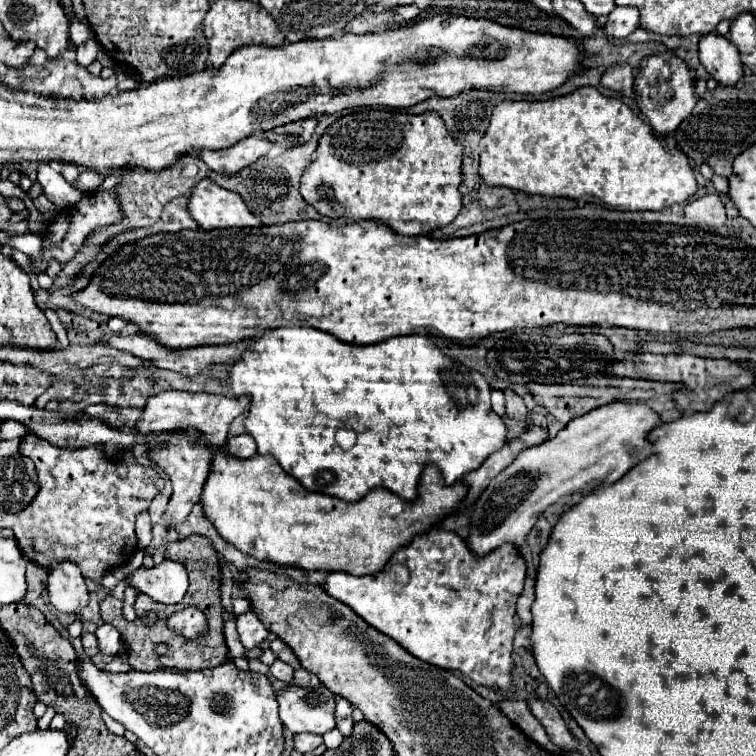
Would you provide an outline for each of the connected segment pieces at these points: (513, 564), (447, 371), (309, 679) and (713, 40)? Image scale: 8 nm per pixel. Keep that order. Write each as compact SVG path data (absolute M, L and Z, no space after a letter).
M431 529L391 557L389 577L393 577L393 563L407 569L407 583L401 587L383 583L383 571L365 577L335 571L327 575L323 589L421 661L457 669L477 685L497 687L507 695L513 669L513 603L517 603L525 585L525 561L517 549L503 545L503 549L475 561L455 533Z
M285 325L279 329L271 329L265 335L261 335L259 339L255 339L249 345L249 349L245 349L241 353L241 357L235 359L235 363L231 365L231 371L229 371L229 385L231 385L235 395L249 395L251 397L251 411L245 419L245 427L247 427L247 433L255 439L257 453L273 455L277 459L277 463L283 467L283 471L293 475L307 489L317 491L317 493L325 493L325 495L331 495L331 497L337 497L343 501L359 501L373 487L387 487L389 491L393 491L401 499L415 499L419 475L427 463L435 463L443 471L445 481L455 483L461 477L465 477L469 471L479 469L479 465L491 453L501 449L503 443L507 441L507 427L505 427L503 419L497 413L493 413L493 409L491 409L489 389L479 391L467 379L469 373L473 373L473 371L459 365L459 363L453 363L453 361L455 359L447 357L429 337L421 337L421 335L393 337L393 339L385 339L385 341L375 343L375 345L347 345L347 343L343 343L343 341L335 339L333 335L323 333L319 329Z
M297 669L297 671L293 673L291 685L297 685L297 687L317 687L317 685L321 685L321 683L319 683L319 679L317 679L315 675L307 673L305 669Z
M717 33L703 35L699 41L699 61L709 77L719 85L735 85L743 75L743 63L735 45Z

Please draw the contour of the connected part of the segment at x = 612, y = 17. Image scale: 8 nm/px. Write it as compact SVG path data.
M615 7L607 15L607 23L603 25L605 37L607 39L625 39L627 35L631 35L639 25L637 13L639 13L639 9L635 9L635 7Z

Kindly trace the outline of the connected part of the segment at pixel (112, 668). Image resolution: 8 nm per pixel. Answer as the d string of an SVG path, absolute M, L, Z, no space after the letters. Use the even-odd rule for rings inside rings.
M114 657L113 660L106 664L103 668L104 671L107 672L129 672L132 670L127 660L122 659L121 657Z

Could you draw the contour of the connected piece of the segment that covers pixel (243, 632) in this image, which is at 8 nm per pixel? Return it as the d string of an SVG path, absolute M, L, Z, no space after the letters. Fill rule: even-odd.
M251 611L241 613L237 617L237 631L239 631L239 639L241 639L241 643L243 643L245 649L257 647L269 635L269 631L265 629L265 625Z

